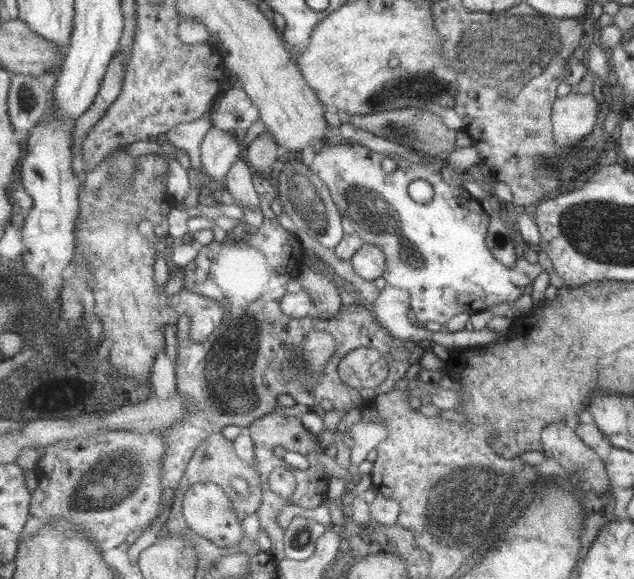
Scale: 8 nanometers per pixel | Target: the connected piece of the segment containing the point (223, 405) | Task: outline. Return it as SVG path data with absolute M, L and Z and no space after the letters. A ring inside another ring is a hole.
M259 174L253 175L253 182L257 192L260 194L264 209L263 226L253 226L242 222L233 229L227 231L226 237L220 242L211 242L208 245L198 247L198 255L194 260L184 266L184 288L191 292L201 294L207 298L219 301L225 308L225 318L223 322L209 335L205 342L193 342L191 340L191 318L183 316L179 320L178 341L178 366L176 367L178 388L190 402L190 413L175 426L163 431L167 444L167 453L163 457L163 504L171 504L177 494L181 482L190 466L195 452L203 442L215 433L221 432L225 426L235 425L243 429L248 429L258 418L277 410L277 396L279 394L291 395L296 404L303 405L309 409L315 404L321 404L321 400L328 400L332 403L334 410L344 410L351 412L353 408L370 407L372 401L379 392L391 392L401 378L407 376L407 370L413 361L399 360L391 356L391 351L395 346L399 348L409 348L411 341L397 338L393 334L387 333L387 329L380 325L379 319L373 310L367 310L359 303L353 304L347 311L341 311L335 318L318 319L311 316L307 321L287 316L282 311L282 300L287 292L287 284L293 280L293 274L289 270L297 270L301 254L297 248L303 248L300 239L292 232L289 232L279 219L283 209L279 202L275 186L269 182L269 176ZM311 329L326 330L330 332L337 341L338 349L333 358L328 362L321 382L314 382L312 388L306 388L302 384L305 377L293 379L299 372L295 366L303 362L299 361L302 351L302 340ZM361 347L376 348L382 352L390 364L390 375L385 384L379 390L357 389L343 382L339 374L339 363L341 359L352 350Z

